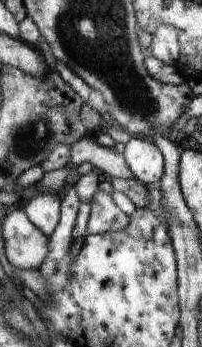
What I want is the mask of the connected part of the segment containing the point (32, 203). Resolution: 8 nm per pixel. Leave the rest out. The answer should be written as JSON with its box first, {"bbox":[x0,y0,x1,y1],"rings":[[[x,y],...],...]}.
{"bbox":[23,192,62,237],"rings":[[[40,192],[30,199],[23,212],[49,237],[59,223],[62,201],[55,193]]]}

